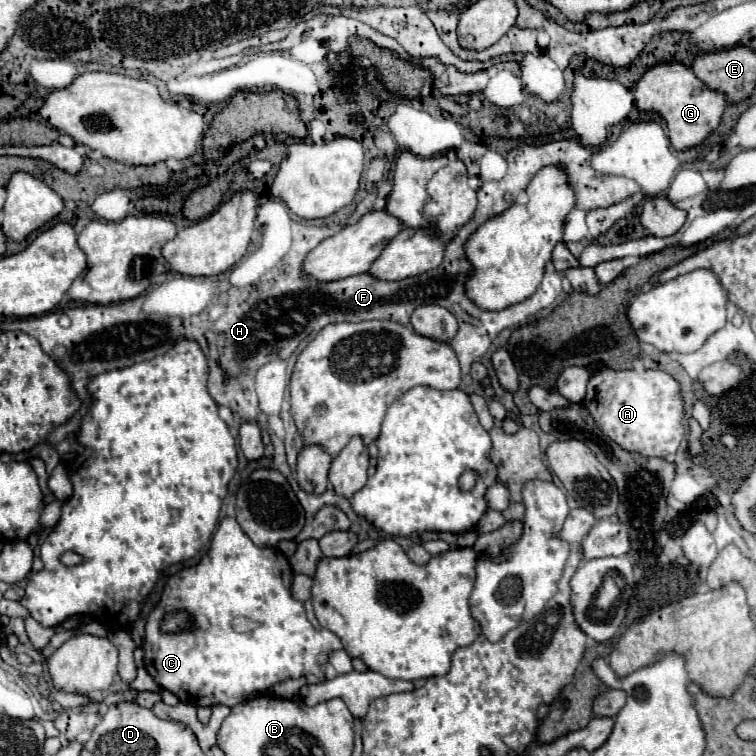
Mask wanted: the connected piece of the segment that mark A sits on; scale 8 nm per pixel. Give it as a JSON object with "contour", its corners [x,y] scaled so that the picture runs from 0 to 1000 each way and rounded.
{"contour":[[[791,491],[783,504],[794,504],[783,528],[772,528],[775,541],[788,554],[791,565],[815,583],[823,594],[841,597],[852,604],[881,604],[894,599],[907,570],[902,565],[905,538],[899,530],[897,507],[878,491]]]}

